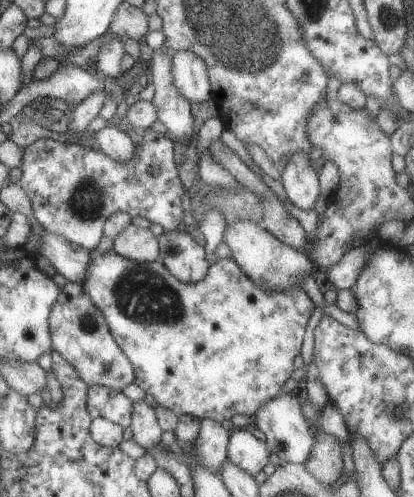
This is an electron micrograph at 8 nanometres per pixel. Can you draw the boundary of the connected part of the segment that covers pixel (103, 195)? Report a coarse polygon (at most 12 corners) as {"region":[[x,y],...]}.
{"region":[[53,139],[17,184],[42,228],[92,253],[118,212],[175,232],[187,192],[175,142],[134,157]]}

